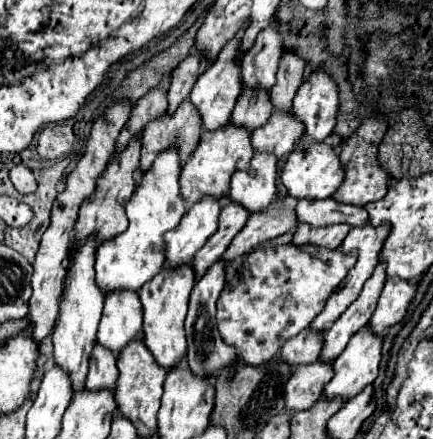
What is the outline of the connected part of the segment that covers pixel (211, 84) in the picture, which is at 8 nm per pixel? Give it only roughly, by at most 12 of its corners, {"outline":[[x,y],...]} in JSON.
{"outline":[[239,30],[189,100],[203,132],[225,126],[243,88]]}

